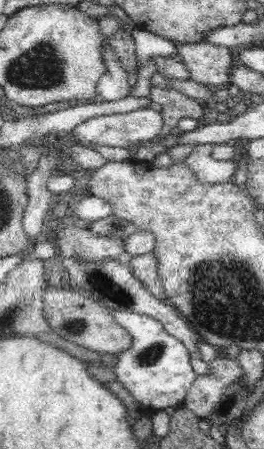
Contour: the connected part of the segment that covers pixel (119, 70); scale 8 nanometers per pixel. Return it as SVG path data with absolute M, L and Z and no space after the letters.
M112 47L104 49L104 62L106 71L99 77L95 91L99 95L98 100L114 102L127 97L129 90L128 71L123 68L122 62L115 55Z

